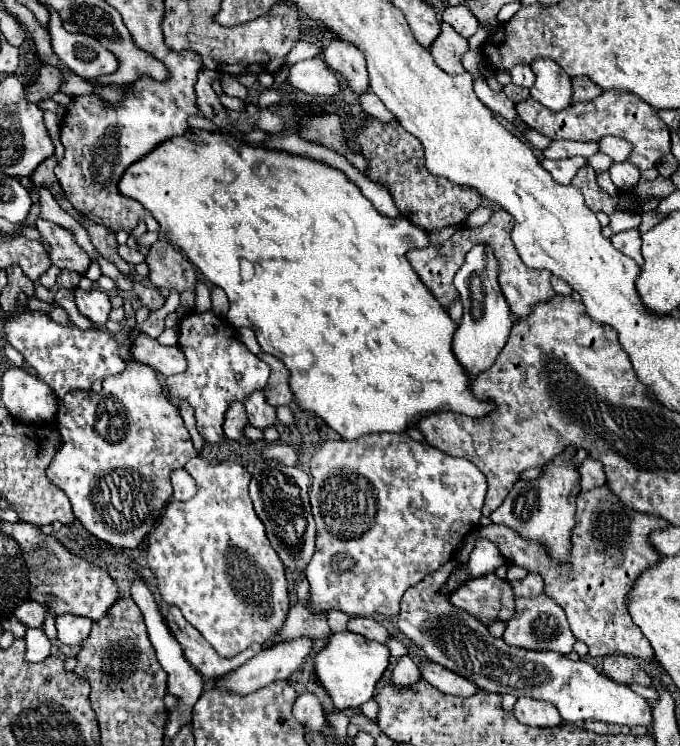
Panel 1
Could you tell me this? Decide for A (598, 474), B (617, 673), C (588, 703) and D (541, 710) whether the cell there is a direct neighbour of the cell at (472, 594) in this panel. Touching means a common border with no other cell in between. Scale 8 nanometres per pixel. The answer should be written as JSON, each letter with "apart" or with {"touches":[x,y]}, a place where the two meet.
{"A":"apart","B":"apart","C":{"touches":[466,612]},"D":"apart"}

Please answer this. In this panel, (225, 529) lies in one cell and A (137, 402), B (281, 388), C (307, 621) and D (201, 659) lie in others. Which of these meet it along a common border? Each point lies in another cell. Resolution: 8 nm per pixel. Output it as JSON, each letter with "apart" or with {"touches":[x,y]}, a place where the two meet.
{"A":{"touches":[158,520]},"B":"apart","C":{"touches":[281,626]},"D":{"touches":[207,640]}}

